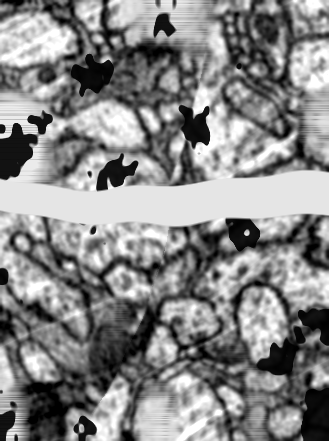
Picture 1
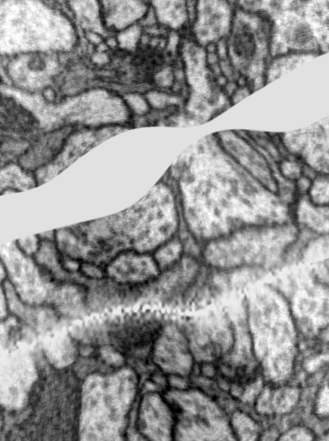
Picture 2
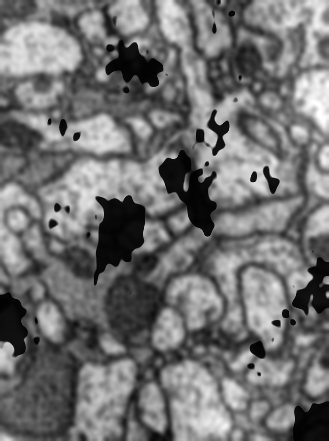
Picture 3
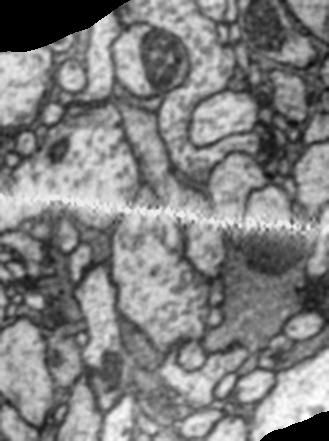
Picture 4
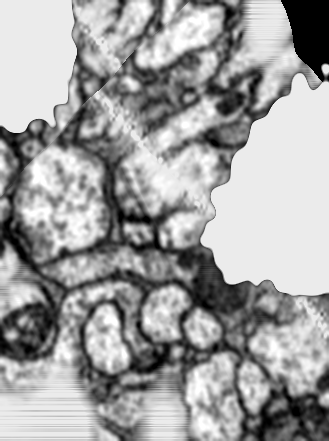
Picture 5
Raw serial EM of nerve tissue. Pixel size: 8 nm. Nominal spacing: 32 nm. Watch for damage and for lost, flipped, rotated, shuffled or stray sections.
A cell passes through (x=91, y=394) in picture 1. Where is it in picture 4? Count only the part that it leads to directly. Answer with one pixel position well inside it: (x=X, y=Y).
(x=317, y=265)

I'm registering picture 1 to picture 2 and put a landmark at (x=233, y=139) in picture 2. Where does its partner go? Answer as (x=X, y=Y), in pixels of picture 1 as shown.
(x=243, y=93)

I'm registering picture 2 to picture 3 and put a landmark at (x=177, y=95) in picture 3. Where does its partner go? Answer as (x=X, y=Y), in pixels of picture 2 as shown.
(x=175, y=81)

